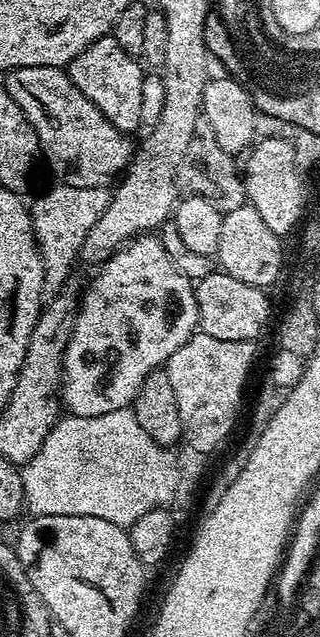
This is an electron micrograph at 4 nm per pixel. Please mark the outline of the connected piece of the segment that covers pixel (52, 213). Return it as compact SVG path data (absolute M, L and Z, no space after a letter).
M54 184L54 189L49 189L34 205L31 205L33 219L33 238L37 241L37 248L41 250L41 260L46 263L57 261L70 253L75 259L81 257L81 248L85 245L85 237L95 227L99 215L109 205L111 196L108 188L96 189L95 187L71 187L70 185Z

